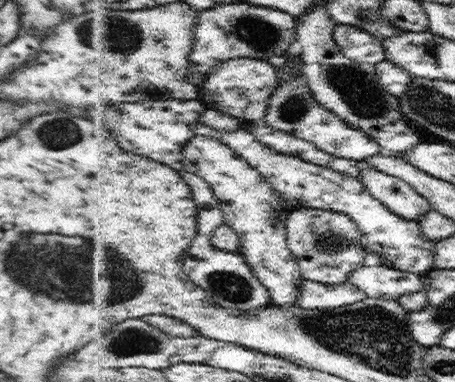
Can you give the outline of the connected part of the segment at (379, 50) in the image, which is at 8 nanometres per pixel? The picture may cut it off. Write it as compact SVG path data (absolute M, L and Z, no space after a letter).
M340 24L336 28L336 39L343 52L355 62L379 65L387 60L383 39L367 29Z

